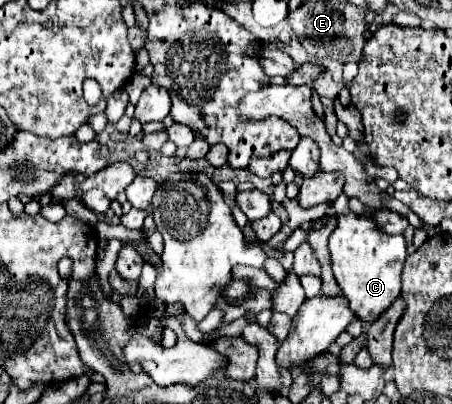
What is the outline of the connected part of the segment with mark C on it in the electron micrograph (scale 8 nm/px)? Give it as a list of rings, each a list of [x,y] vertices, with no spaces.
[[[340,212],[336,230],[330,236],[330,256],[332,256],[332,270],[334,270],[336,282],[338,282],[340,290],[344,292],[344,296],[348,298],[350,308],[356,312],[356,316],[364,324],[372,324],[400,294],[400,272],[402,272],[404,258],[406,258],[404,236],[402,234],[392,236],[392,234],[382,232],[382,228],[378,228],[378,222],[372,216]]]

